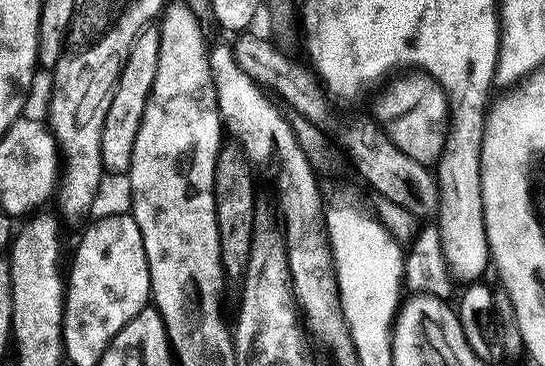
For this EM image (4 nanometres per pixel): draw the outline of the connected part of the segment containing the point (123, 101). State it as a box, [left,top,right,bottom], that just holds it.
[101,27,158,175]

